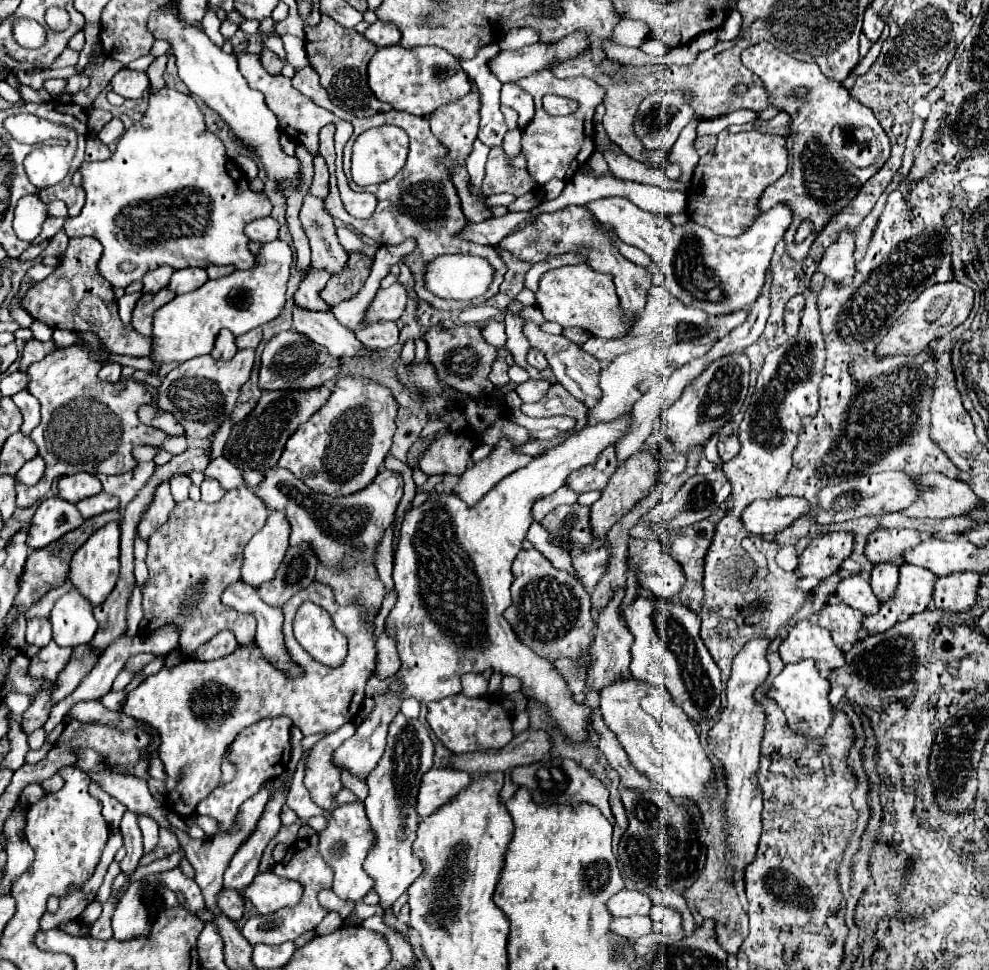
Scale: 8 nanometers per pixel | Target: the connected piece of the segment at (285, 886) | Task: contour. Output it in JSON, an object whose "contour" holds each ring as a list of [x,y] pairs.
{"contour":[[[273,872],[257,874],[255,880],[241,892],[259,914],[271,914],[285,906],[295,906],[301,898],[301,884],[279,878]]]}

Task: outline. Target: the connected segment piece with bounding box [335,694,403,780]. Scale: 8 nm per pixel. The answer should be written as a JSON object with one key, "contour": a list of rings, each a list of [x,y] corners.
{"contour":[[[381,694],[381,698],[375,698],[375,706],[373,706],[371,716],[367,720],[363,720],[361,726],[357,728],[357,732],[335,750],[335,762],[339,764],[339,768],[351,770],[351,774],[357,774],[363,780],[367,778],[367,774],[377,766],[377,762],[385,750],[387,728],[389,728],[389,722],[399,712],[401,702],[403,702],[403,698],[397,698],[397,694]]]}

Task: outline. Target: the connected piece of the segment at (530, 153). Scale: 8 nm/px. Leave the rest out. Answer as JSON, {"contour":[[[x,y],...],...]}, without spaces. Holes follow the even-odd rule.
{"contour":[[[541,70],[541,74],[533,74],[529,78],[517,80],[517,84],[527,90],[533,100],[535,100],[535,116],[523,130],[521,146],[527,158],[527,170],[535,178],[539,186],[545,186],[551,178],[561,178],[569,180],[581,166],[585,166],[587,158],[595,152],[595,126],[593,126],[593,114],[597,104],[601,104],[603,90],[595,86],[593,80],[589,78],[569,78],[569,80],[559,80],[553,76],[551,70]],[[545,94],[559,94],[567,96],[579,102],[579,110],[569,116],[551,116],[541,108],[541,98]]]}

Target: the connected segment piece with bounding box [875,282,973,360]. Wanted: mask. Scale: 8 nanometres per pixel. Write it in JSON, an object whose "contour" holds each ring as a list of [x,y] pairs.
{"contour":[[[945,282],[945,284],[933,284],[927,290],[919,294],[915,302],[909,304],[909,308],[899,316],[899,320],[891,326],[887,336],[877,344],[875,358],[885,360],[889,356],[917,356],[923,348],[929,346],[931,340],[951,332],[959,324],[963,324],[973,308],[973,290],[965,284],[957,282]]]}

